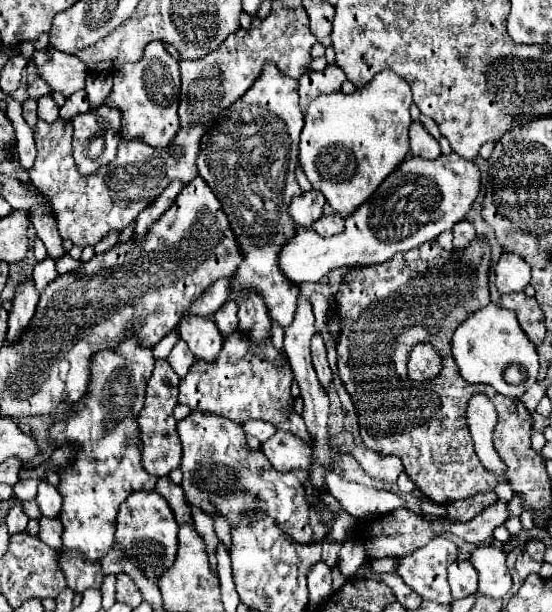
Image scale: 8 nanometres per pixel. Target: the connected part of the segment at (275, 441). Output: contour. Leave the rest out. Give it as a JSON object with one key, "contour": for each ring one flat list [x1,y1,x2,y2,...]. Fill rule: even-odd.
{"contour":[[276,431,260,449,276,471,312,471,312,447,292,433]]}

